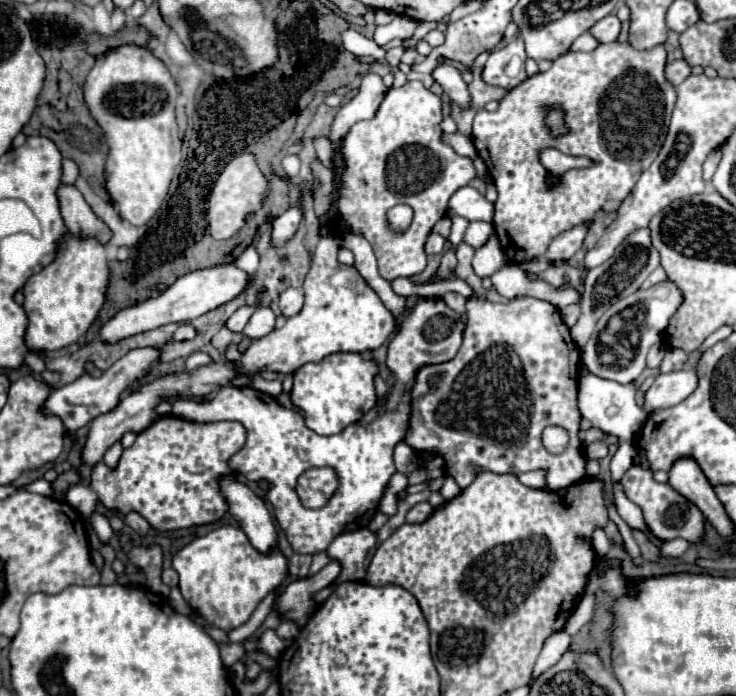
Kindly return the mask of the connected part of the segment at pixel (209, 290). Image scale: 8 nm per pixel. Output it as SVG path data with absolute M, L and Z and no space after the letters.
M216 265L210 269L200 269L200 271L192 271L184 277L180 277L174 285L170 285L162 295L158 295L156 299L148 299L140 305L122 309L116 317L112 317L102 329L100 329L100 339L108 341L108 343L116 343L122 337L134 335L134 333L142 333L142 331L150 331L156 329L160 325L166 325L170 321L174 323L184 323L190 321L194 317L200 317L220 305L226 305L228 301L236 299L240 293L244 293L244 289L248 287L250 281L250 273L238 269L236 265Z

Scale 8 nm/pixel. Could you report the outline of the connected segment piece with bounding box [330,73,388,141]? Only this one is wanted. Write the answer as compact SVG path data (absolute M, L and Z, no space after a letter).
M366 73L362 77L362 85L360 85L360 93L348 101L340 113L336 115L332 129L330 129L330 139L338 141L342 139L348 129L356 123L356 121L364 121L364 119L372 119L376 115L376 109L380 107L380 101L386 97L386 87L380 79L380 75L376 73Z

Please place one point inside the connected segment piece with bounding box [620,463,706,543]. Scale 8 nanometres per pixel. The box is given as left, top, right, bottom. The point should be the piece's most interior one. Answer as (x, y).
(668, 515)

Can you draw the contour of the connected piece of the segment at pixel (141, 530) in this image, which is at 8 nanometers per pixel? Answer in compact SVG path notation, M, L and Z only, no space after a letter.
M128 513L128 515L124 517L124 523L126 523L138 537L144 537L144 535L150 531L148 521L146 521L144 517L140 517L138 513Z

